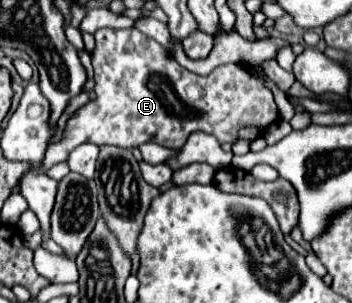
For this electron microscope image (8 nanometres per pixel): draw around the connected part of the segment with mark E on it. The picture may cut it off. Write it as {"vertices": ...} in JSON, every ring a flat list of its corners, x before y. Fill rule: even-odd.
{"vertices":[[101,28,95,32,95,52,91,54,93,70,95,70,95,98,79,108,75,116,67,122,65,138,53,146,47,148,45,160,41,168,35,168,39,172,47,172,53,164,65,162,69,152,83,144,113,144,123,148,133,148,145,142,157,142,165,148,179,150,191,132,203,130,213,134,219,142,237,142,237,140,255,140,259,138,271,122,279,118,277,104,273,100,271,90,265,88,265,84,255,78,245,66,239,64,225,64,215,68,209,76,197,76,177,64,177,60,171,60,165,56,165,48,155,42,153,38,141,34,137,28,125,28,125,30,113,30,113,28],[197,84,197,94,193,96,191,86]]}

